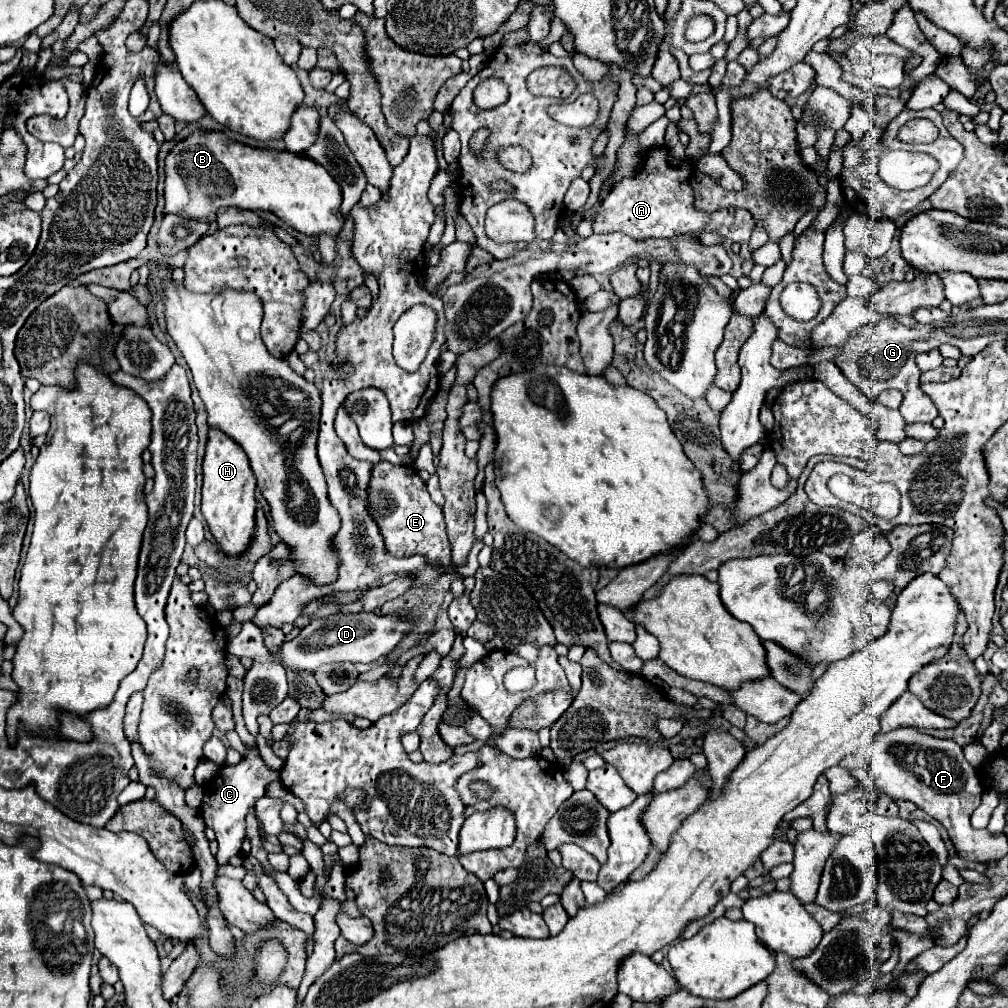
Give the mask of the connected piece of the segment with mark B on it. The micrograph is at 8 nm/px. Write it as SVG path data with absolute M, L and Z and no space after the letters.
M298 106L292 114L290 128L286 130L282 138L286 144L286 150L252 148L252 146L230 140L224 132L218 132L218 130L194 130L186 140L176 142L170 154L166 156L166 188L164 188L166 212L212 224L216 220L218 208L236 206L236 208L246 208L246 210L266 210L266 212L274 212L290 228L304 232L308 236L320 236L320 234L338 236L338 232L344 226L344 218L340 216L340 210L338 210L340 186L332 180L332 176L326 172L322 164L316 164L308 156L298 156L306 152L312 140L316 140L318 120L320 120L320 114L314 108Z

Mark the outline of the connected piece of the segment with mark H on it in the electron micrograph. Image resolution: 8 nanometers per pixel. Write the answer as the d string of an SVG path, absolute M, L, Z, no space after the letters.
M218 428L208 430L208 442L206 442L206 454L204 454L204 486L202 486L202 514L208 522L208 528L230 556L238 556L254 532L254 512L256 512L256 476L252 468L248 466L248 456L244 456L244 450L236 446L224 432Z

